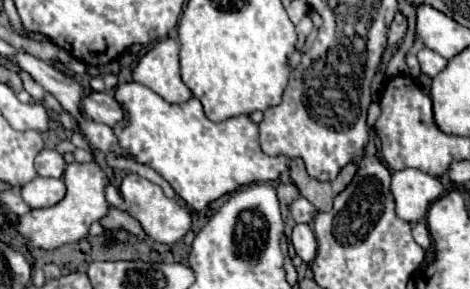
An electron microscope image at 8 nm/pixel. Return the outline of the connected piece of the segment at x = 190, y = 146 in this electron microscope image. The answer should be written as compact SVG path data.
M124 82L114 88L116 102L124 108L126 118L114 126L120 148L136 162L148 164L154 168L172 188L174 192L188 204L190 210L204 210L216 198L234 192L238 186L252 182L274 182L282 170L286 170L286 158L270 158L260 150L258 144L258 126L248 116L234 116L224 122L210 122L198 98L190 98L182 104L168 104L150 88L138 82Z

